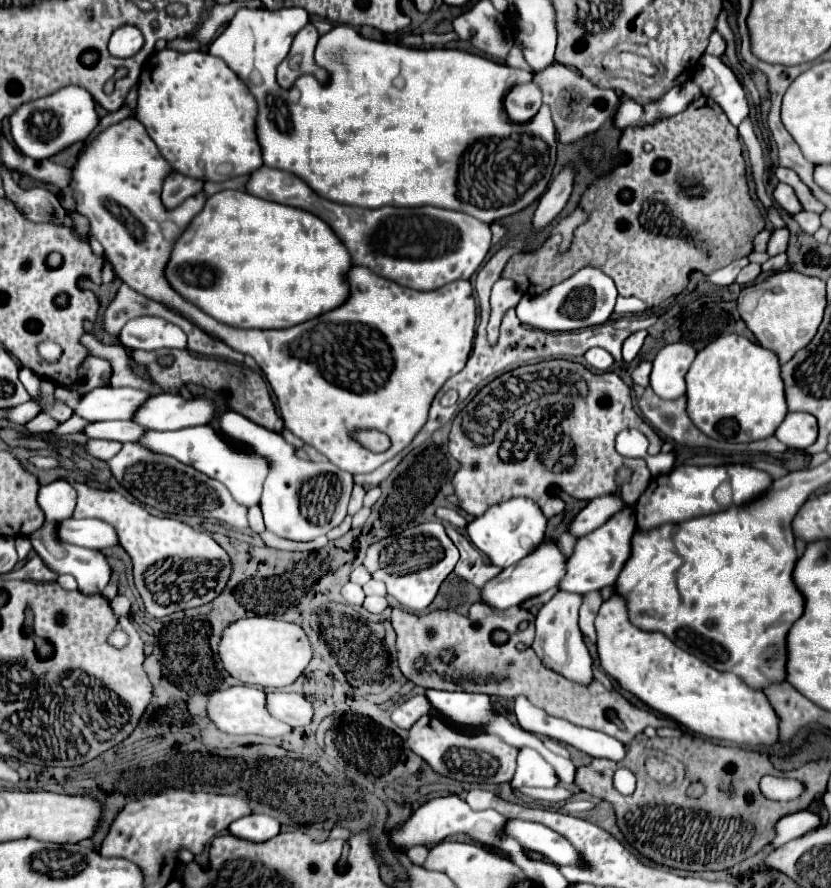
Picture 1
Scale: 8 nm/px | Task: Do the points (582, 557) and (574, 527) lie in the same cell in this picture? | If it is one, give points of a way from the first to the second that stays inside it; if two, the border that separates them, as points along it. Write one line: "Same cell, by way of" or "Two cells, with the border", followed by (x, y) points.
Two cells, with the border (578, 539), (583, 538), (583, 536), (590, 534), (599, 526), (605, 524), (613, 514), (625, 508), (625, 505)

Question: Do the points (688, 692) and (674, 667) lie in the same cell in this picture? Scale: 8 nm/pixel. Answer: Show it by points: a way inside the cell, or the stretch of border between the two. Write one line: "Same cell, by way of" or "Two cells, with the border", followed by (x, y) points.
Same cell, by way of (686, 679)

